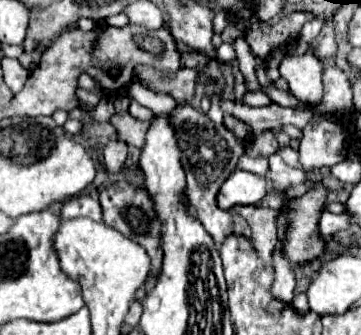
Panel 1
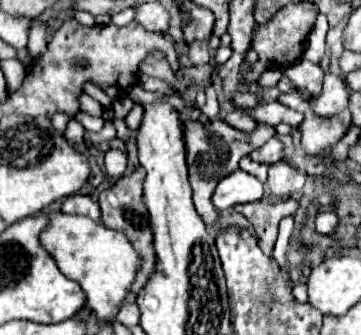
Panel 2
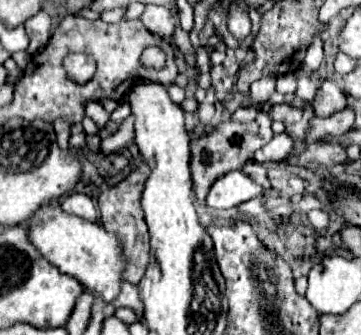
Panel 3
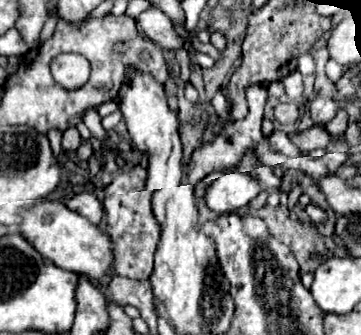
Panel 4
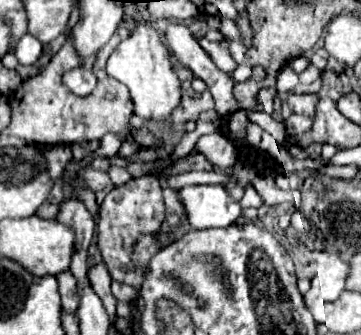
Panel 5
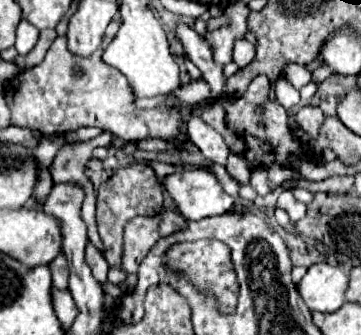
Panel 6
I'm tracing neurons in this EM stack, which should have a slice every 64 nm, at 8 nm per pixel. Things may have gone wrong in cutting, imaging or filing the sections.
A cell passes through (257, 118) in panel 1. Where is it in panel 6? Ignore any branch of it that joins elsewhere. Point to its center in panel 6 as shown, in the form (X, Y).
(311, 119)

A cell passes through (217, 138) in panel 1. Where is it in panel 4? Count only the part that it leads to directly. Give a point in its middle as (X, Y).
(230, 145)

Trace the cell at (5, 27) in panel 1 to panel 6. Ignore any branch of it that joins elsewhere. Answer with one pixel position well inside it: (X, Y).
(27, 37)

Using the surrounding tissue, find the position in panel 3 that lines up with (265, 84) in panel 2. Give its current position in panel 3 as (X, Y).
(265, 84)

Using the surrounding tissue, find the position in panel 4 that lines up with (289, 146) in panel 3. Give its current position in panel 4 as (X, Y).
(282, 147)

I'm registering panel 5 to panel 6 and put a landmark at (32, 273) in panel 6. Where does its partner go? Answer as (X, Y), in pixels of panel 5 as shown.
(36, 284)

